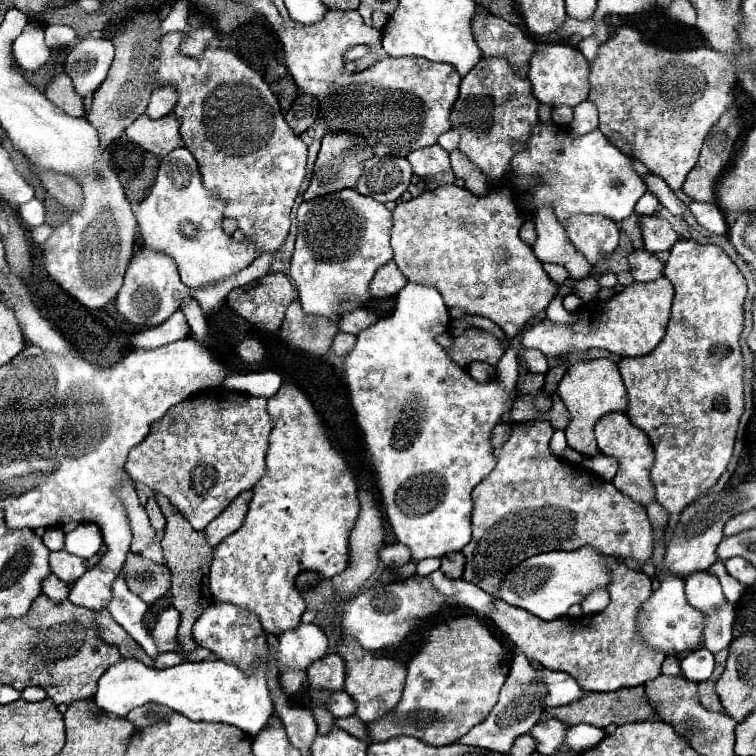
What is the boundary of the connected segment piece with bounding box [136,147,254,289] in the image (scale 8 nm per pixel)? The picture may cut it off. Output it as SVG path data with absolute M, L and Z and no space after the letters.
M184 147L170 151L160 161L156 183L150 195L136 209L142 243L154 251L172 255L182 283L192 289L200 289L234 275L254 261L252 247L248 247L248 243L236 243L224 233L222 219L224 203L204 189L196 159Z

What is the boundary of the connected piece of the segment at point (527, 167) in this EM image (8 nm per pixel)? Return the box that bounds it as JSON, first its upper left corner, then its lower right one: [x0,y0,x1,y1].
[510,123,646,223]

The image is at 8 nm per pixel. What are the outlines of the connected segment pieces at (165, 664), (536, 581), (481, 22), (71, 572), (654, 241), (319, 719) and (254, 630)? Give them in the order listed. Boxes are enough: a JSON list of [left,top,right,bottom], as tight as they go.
[[154,653,184,669],[496,547,608,621],[472,17,536,77],[50,551,86,585],[640,215,680,253],[314,707,334,733],[194,603,266,667]]

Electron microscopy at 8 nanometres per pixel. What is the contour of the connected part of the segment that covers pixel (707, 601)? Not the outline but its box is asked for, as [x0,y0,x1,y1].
[686,571,726,611]

